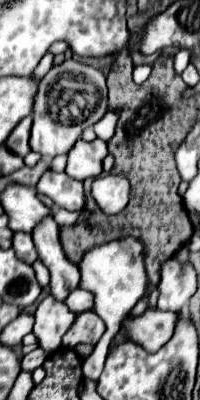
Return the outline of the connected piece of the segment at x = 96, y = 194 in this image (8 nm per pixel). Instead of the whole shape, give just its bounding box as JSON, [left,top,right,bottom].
[91,174,129,214]

